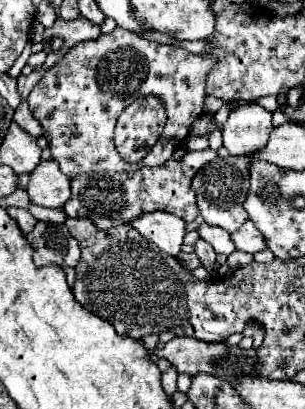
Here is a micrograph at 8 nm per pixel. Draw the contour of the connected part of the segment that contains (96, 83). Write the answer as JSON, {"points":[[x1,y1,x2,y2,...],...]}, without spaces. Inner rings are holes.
{"points":[[116,27,110,35,100,35,94,41,74,45,62,61,48,69,28,95,32,115,40,121,48,147,60,169,74,179,82,173,120,171,130,173,140,167,154,167,166,163,176,147,180,147,190,125,202,115,204,107,204,79,214,67,214,57,202,57,184,49,152,43,132,31],[136,95,160,95,166,107,166,127,146,159,126,163,114,149,114,125,126,105]]}

